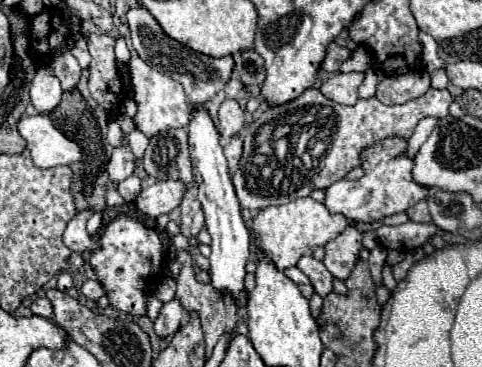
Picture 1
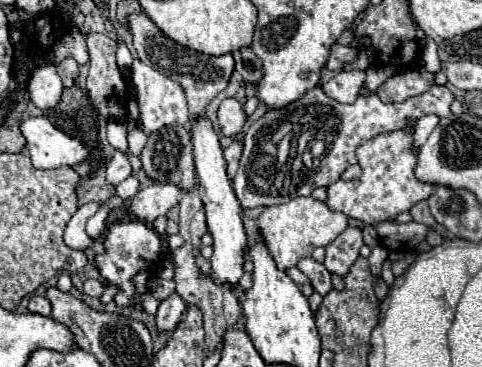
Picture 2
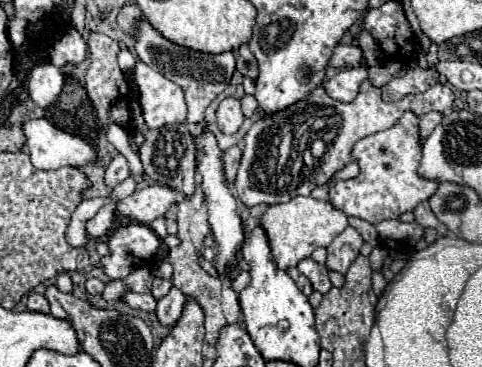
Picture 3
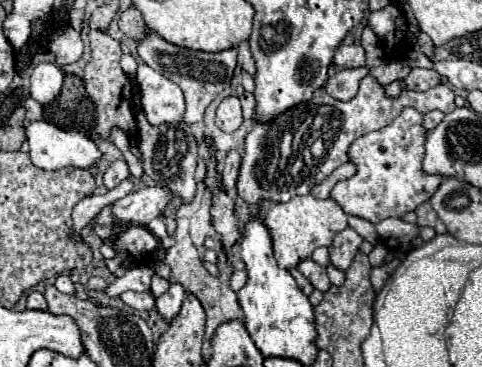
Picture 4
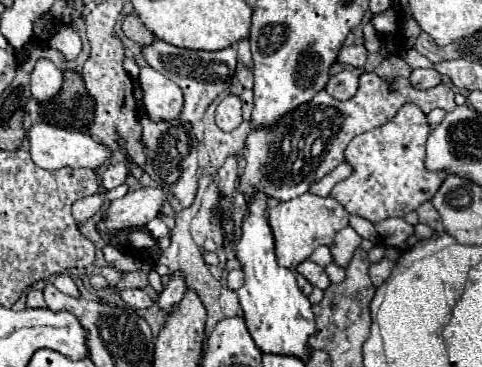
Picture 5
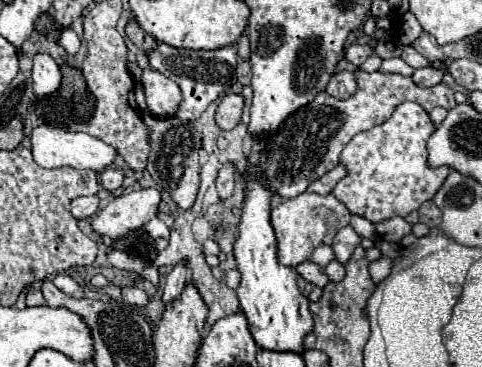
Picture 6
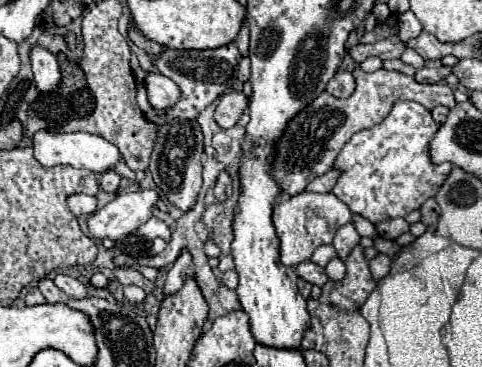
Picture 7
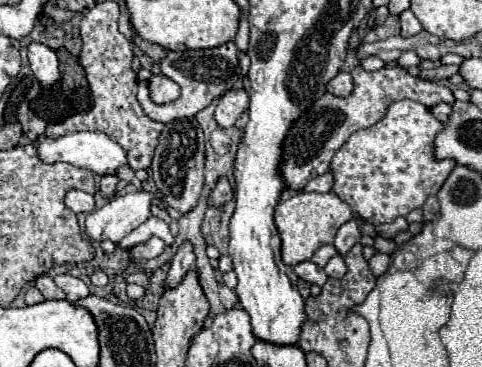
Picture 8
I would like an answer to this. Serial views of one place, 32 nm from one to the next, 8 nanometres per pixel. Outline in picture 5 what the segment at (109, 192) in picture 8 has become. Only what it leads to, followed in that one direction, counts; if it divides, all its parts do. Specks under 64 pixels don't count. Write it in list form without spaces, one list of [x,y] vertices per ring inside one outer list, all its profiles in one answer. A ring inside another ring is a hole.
[[[112,164],[112,166],[108,166],[106,172],[102,174],[102,186],[104,186],[106,190],[112,190],[112,188],[124,184],[126,174],[128,174],[128,170],[126,170],[124,164]]]

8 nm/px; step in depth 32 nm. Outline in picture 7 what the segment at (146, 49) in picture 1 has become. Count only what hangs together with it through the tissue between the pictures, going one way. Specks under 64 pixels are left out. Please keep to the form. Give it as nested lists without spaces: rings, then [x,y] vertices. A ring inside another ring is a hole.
[[[234,42],[214,48],[214,50],[170,50],[164,48],[162,54],[158,58],[154,58],[154,66],[168,78],[172,78],[180,90],[182,96],[180,100],[172,106],[166,108],[164,112],[156,112],[147,101],[146,88],[143,84],[138,84],[136,92],[136,100],[144,114],[148,116],[148,120],[164,124],[170,122],[172,118],[180,118],[180,120],[194,120],[210,102],[214,102],[220,94],[224,94],[226,90],[232,88],[234,84],[234,74],[236,74],[236,66],[238,66],[238,48]]]

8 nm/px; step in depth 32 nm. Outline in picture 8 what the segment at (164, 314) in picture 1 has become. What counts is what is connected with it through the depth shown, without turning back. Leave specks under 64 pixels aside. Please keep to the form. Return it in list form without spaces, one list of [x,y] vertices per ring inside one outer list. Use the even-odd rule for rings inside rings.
[[[190,242],[180,244],[180,248],[176,250],[176,254],[170,262],[170,270],[168,270],[168,278],[166,278],[168,288],[178,286],[180,280],[184,278],[184,274],[188,270],[192,270],[194,266],[196,266],[196,256],[194,256],[194,250],[192,250],[192,244]]]

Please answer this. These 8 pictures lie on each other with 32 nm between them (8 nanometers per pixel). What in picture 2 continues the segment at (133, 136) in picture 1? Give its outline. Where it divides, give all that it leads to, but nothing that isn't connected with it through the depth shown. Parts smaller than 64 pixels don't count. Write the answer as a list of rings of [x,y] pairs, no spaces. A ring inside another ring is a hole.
[[[135,128],[129,132],[127,140],[131,151],[142,151],[146,145],[148,137],[141,129]]]

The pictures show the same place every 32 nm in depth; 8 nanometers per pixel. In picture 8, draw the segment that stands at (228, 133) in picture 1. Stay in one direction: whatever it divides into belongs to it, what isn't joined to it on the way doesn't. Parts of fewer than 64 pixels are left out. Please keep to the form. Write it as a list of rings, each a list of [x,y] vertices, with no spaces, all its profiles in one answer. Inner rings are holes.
[[[228,90],[224,96],[220,96],[214,118],[222,128],[230,128],[246,108],[248,108],[246,90]]]

